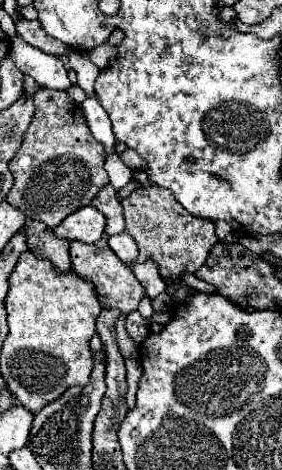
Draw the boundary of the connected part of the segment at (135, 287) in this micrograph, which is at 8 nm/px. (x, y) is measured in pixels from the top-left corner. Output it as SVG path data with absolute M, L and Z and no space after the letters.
M105 230L105 236L101 236L97 242L93 244L81 244L81 242L71 242L71 258L73 258L73 272L79 274L85 280L91 280L97 288L99 294L99 302L103 306L115 306L125 314L131 314L137 310L139 302L147 296L145 288L141 286L141 282L135 278L135 274L131 272L131 268L127 264L123 264L115 252L107 246L107 238L109 232Z

